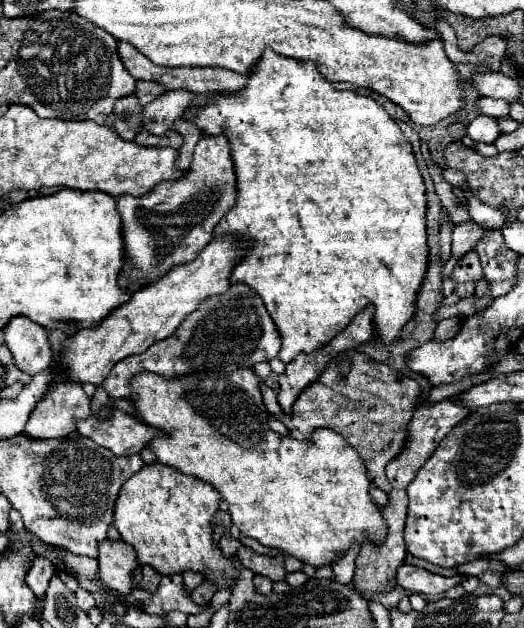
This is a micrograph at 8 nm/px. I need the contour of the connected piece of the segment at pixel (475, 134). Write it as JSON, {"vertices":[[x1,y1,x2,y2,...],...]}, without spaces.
{"vertices":[[478,115,474,121,468,123,468,137,474,141,494,143,498,135,500,135,500,129,498,129,498,123,494,117]]}

